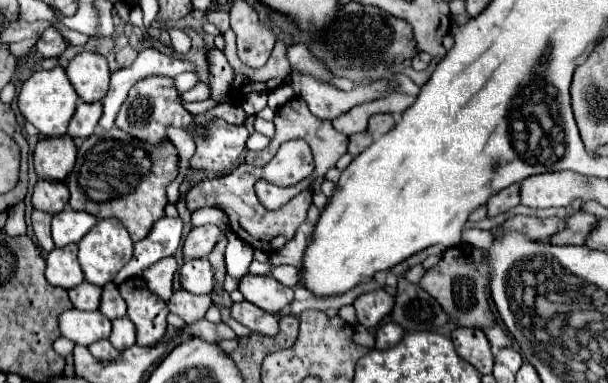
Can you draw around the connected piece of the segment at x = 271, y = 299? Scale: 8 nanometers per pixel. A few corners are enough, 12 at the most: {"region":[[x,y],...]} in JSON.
{"region":[[244,275],[238,289],[246,301],[280,313],[294,291],[272,275]]}

